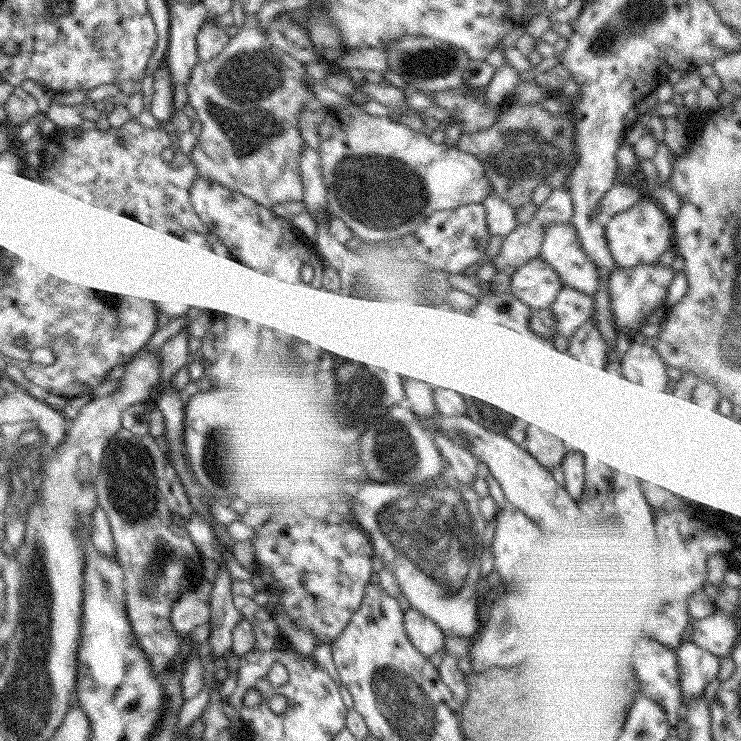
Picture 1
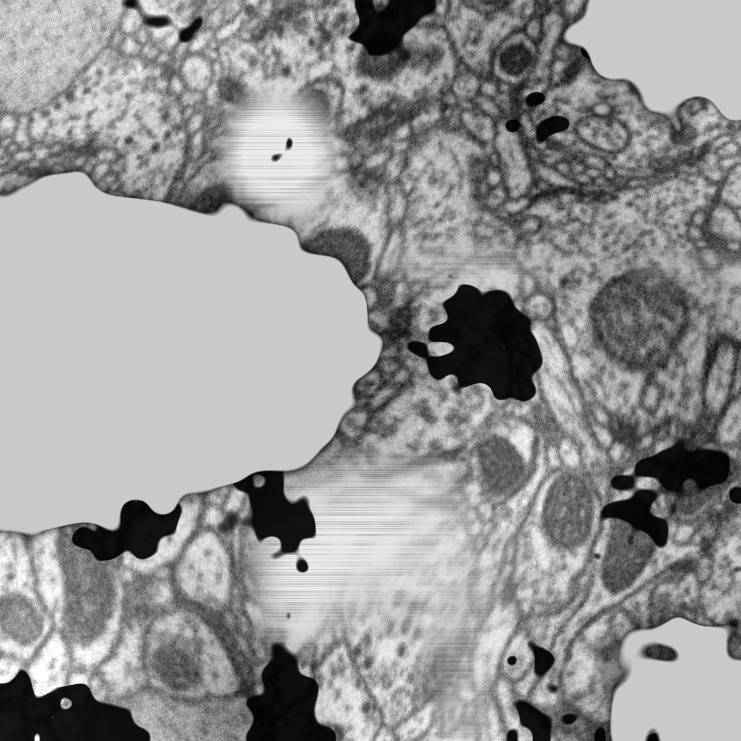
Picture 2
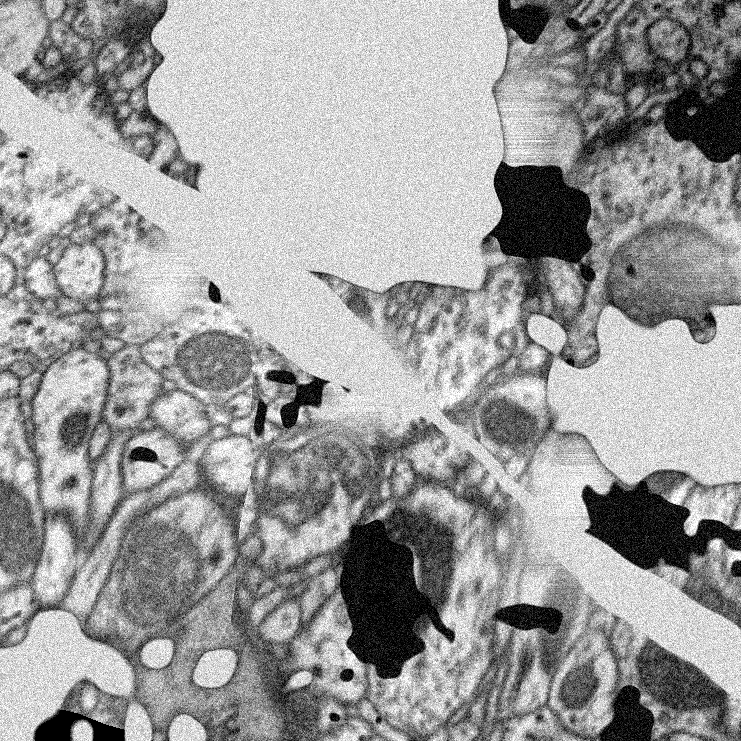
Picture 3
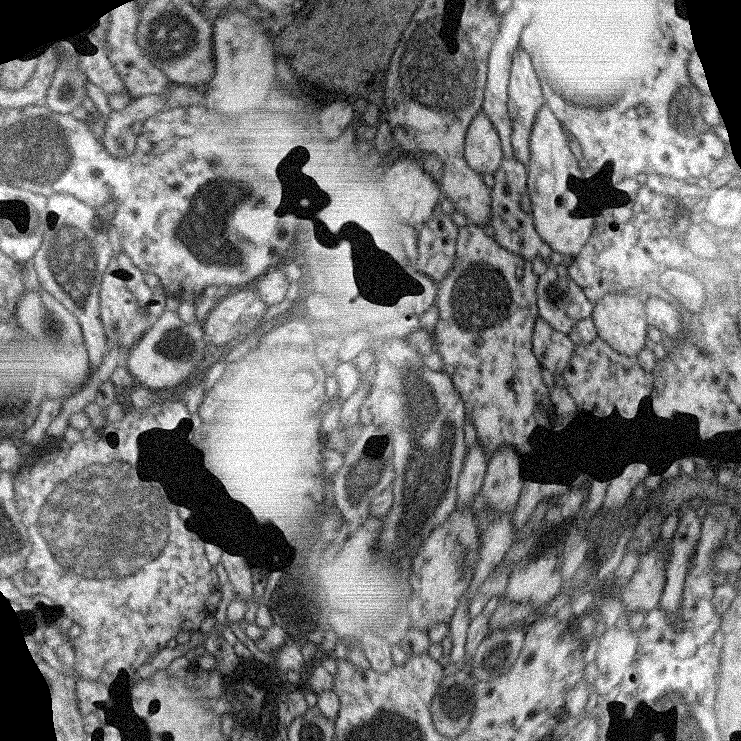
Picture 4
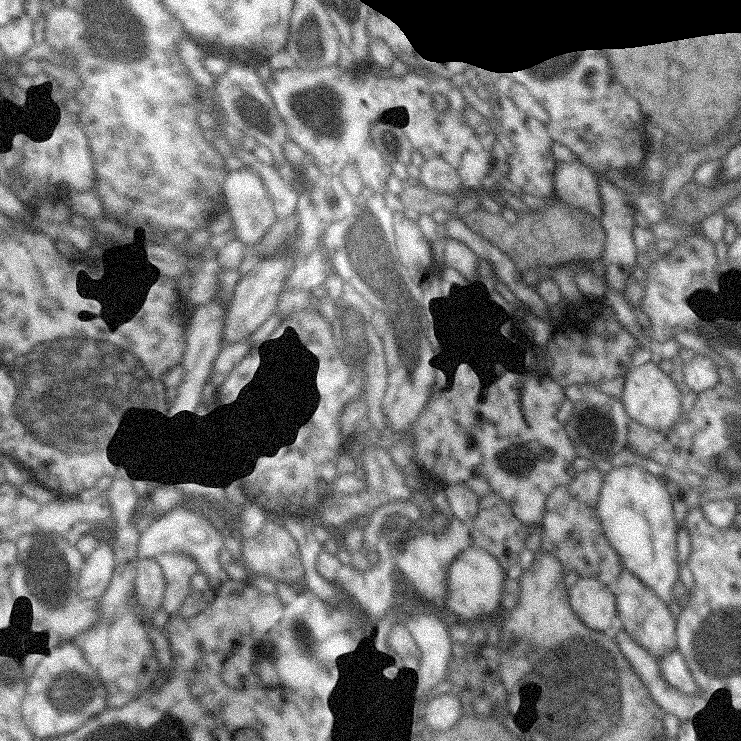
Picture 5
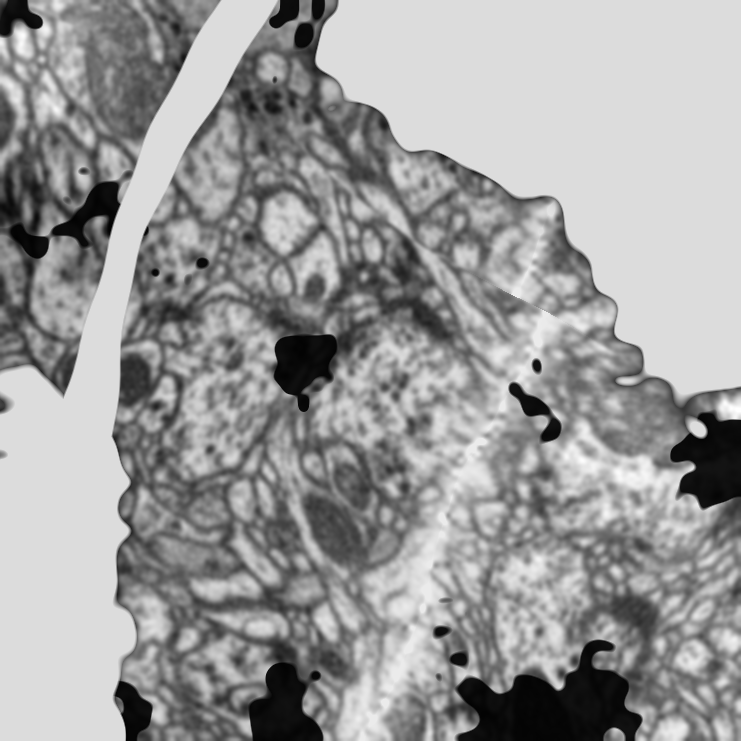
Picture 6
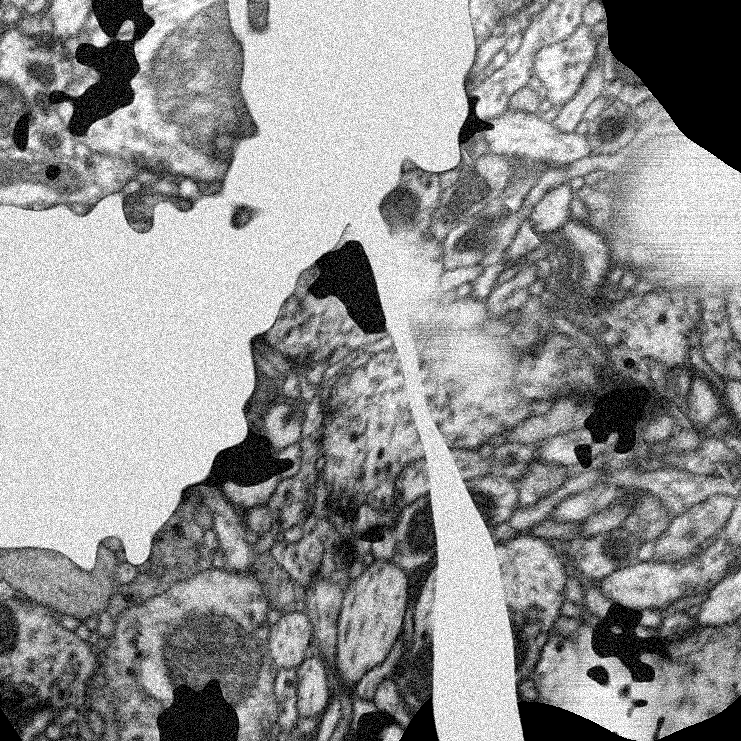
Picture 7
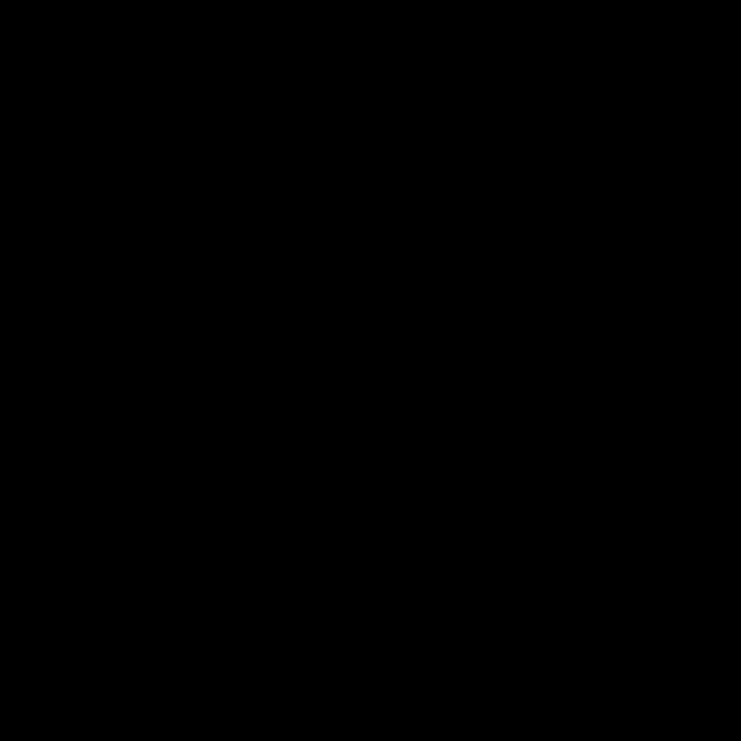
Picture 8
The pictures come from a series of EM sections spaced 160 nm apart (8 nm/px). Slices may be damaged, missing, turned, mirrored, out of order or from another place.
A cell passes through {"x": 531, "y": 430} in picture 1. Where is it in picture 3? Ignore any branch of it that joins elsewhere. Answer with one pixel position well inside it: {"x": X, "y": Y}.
{"x": 177, "y": 413}

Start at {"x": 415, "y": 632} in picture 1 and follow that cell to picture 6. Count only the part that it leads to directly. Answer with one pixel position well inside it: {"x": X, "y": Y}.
{"x": 271, "y": 66}

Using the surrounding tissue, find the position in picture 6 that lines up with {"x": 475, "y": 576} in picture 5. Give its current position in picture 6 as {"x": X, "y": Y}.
{"x": 264, "y": 218}

